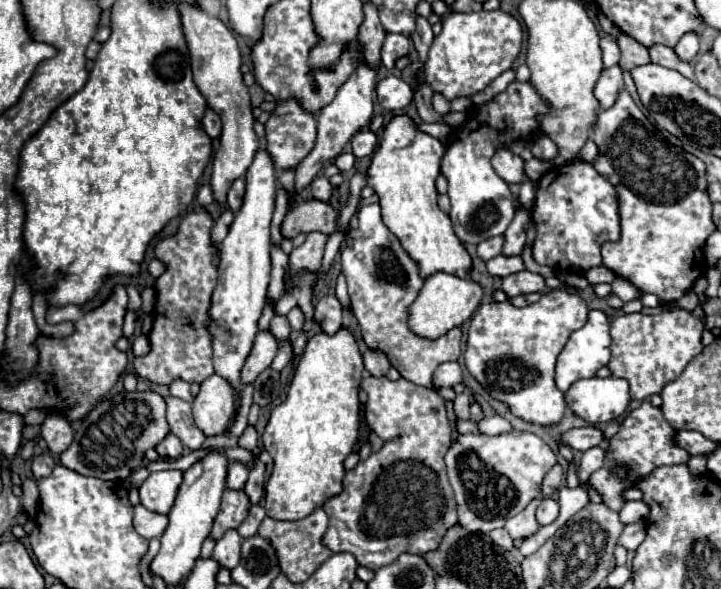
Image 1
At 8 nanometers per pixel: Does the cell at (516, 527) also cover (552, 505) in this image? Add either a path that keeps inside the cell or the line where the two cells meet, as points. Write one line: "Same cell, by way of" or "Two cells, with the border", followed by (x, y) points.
Two cells, with the border (541, 527), (540, 524), (538, 524), (538, 521), (536, 520), (536, 512), (537, 509), (540, 507), (540, 504), (542, 503), (542, 496)

